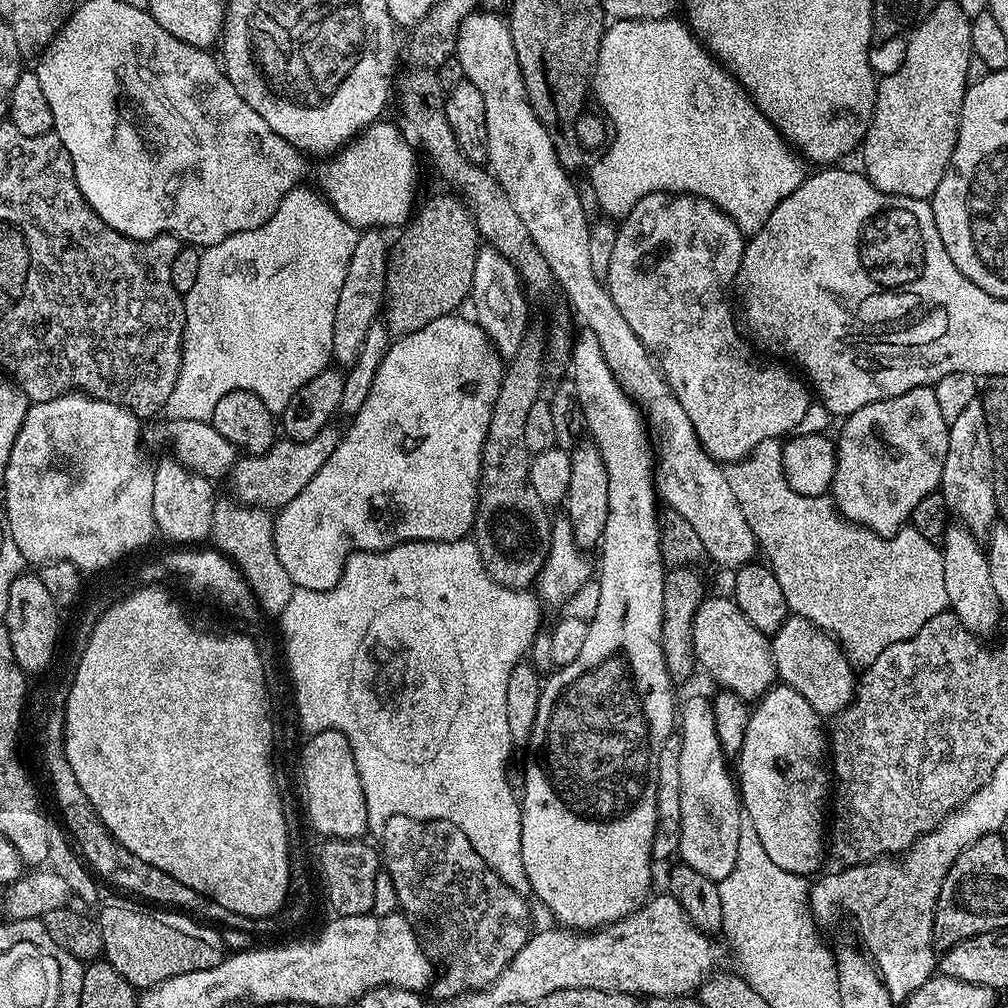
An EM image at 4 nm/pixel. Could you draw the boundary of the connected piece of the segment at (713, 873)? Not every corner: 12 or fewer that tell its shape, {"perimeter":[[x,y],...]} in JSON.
{"perimeter":[[707,695],[678,712],[683,864],[719,882],[742,797]]}

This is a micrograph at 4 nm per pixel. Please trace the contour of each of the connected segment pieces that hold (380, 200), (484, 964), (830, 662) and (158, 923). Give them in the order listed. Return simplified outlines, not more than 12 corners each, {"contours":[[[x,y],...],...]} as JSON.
{"contours":[[[377,122],[316,172],[357,230],[404,226],[417,149]],[[394,814],[382,864],[436,923],[437,1001],[526,946],[528,904],[445,820]],[[792,614],[771,633],[777,677],[822,718],[848,707],[854,665]],[[108,904],[103,959],[133,988],[224,960],[180,910]]]}

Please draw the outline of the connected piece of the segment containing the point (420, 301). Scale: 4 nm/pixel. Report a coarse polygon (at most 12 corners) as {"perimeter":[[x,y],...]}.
{"perimeter":[[455,194],[391,245],[382,319],[399,338],[453,315],[482,247]]}

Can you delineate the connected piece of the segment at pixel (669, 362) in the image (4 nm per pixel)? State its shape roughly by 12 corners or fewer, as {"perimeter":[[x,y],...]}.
{"perimeter":[[651,192],[606,277],[724,466],[795,433],[809,385],[742,335],[745,243]]}

